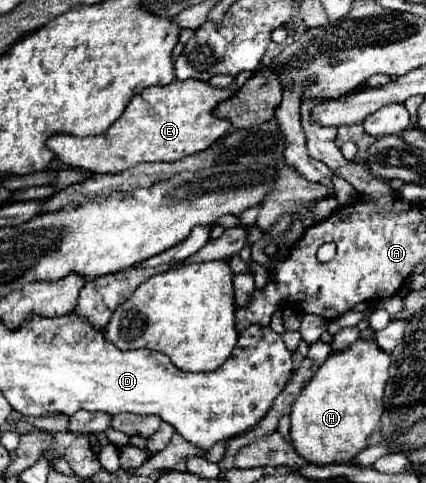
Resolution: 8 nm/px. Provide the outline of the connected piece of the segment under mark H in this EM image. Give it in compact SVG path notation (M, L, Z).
M373 335L331 353L291 407L291 439L295 451L317 465L357 457L357 453L369 445L375 427L379 427L389 365L389 355L379 349Z

